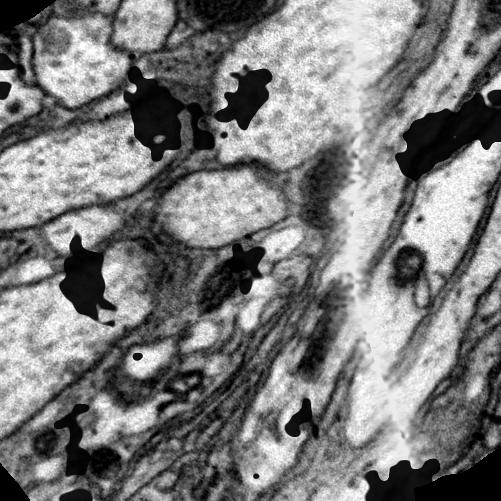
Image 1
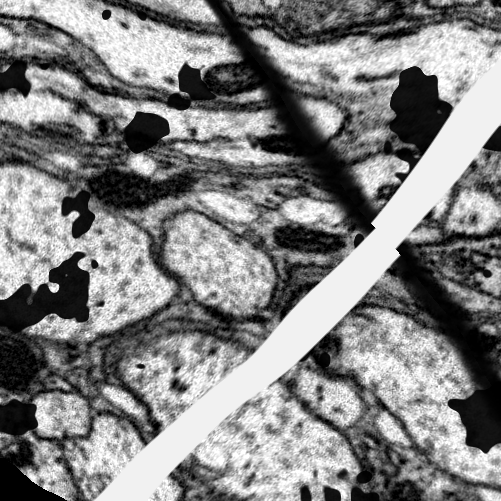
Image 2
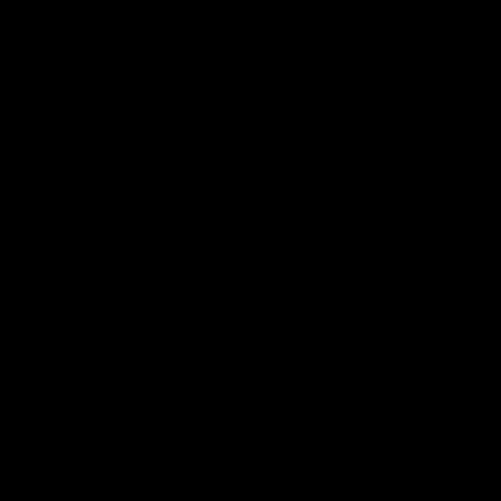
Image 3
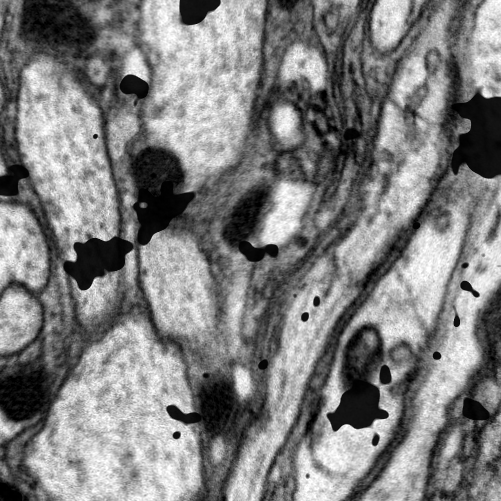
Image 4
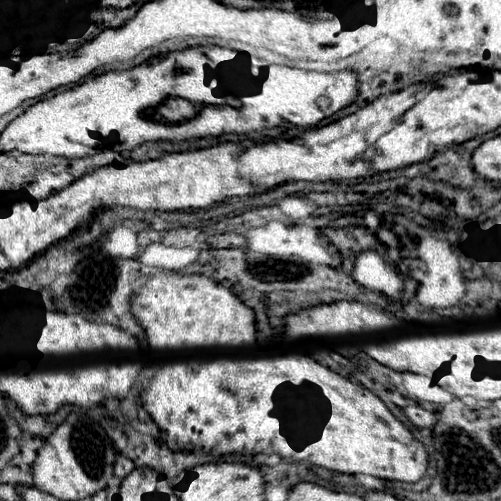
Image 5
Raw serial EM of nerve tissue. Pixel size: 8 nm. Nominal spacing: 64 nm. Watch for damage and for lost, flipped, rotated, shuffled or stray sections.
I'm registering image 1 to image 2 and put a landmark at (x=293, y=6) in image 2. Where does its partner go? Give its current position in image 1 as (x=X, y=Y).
(x=459, y=411)

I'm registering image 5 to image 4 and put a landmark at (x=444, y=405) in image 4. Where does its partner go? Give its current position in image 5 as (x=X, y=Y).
(x=122, y=34)

